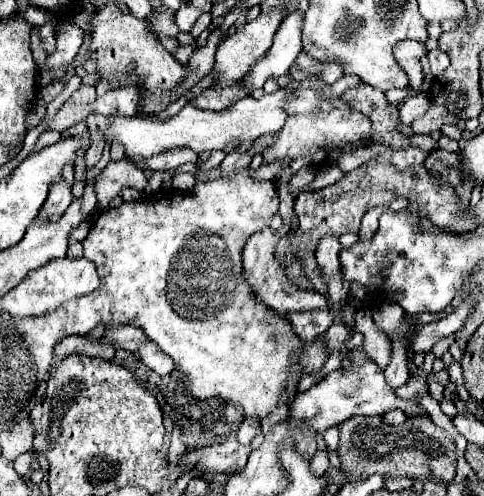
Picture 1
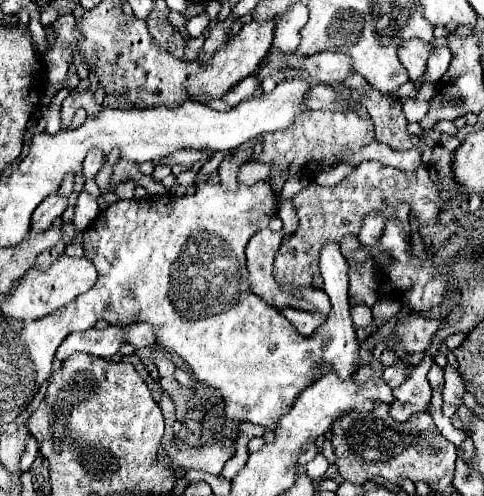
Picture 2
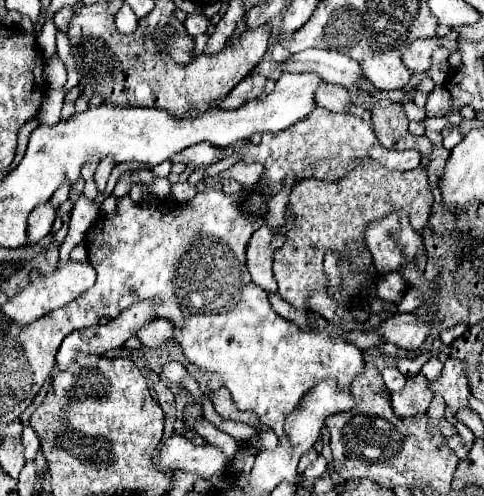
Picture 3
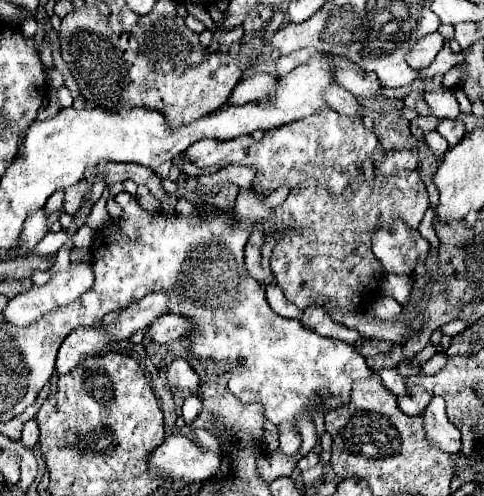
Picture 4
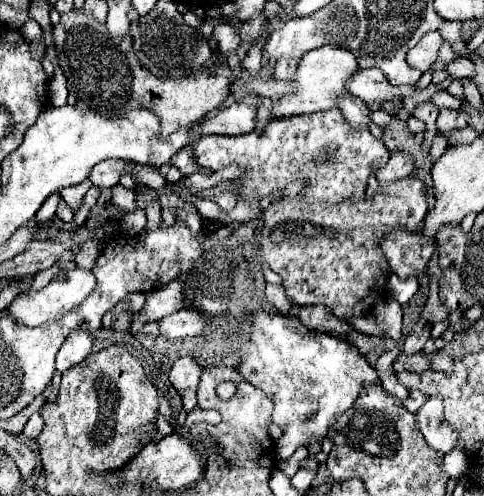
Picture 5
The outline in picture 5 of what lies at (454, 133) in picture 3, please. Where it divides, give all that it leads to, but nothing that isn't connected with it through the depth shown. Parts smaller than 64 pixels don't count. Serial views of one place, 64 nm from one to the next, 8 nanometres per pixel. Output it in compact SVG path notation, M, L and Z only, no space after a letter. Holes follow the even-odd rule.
M442 110L438 114L438 130L444 136L450 136L454 130L466 128L466 114L462 110L452 112L452 110Z

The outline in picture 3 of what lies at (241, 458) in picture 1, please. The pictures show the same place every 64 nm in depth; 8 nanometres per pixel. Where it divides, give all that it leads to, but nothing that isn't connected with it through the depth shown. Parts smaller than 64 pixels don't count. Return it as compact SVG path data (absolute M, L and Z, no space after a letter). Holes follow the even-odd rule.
M174 434L162 444L158 460L162 470L182 470L210 478L224 474L228 458L212 444L192 444L184 436Z

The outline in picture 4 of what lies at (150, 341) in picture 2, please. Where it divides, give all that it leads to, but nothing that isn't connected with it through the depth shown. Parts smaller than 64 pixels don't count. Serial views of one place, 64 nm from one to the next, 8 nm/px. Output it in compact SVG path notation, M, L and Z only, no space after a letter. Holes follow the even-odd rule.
M174 314L160 316L160 320L154 320L148 328L148 338L156 344L168 344L188 334L190 334L188 320L182 316L174 316Z

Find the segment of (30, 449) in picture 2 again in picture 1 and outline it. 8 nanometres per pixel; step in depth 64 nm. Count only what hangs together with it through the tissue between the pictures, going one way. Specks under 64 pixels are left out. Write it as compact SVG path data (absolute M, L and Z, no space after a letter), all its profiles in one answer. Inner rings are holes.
M28 450L28 452L24 452L22 456L18 456L18 458L14 460L14 470L16 470L16 474L20 474L22 478L24 478L24 476L28 474L28 470L30 470L32 454L34 454L34 450Z

